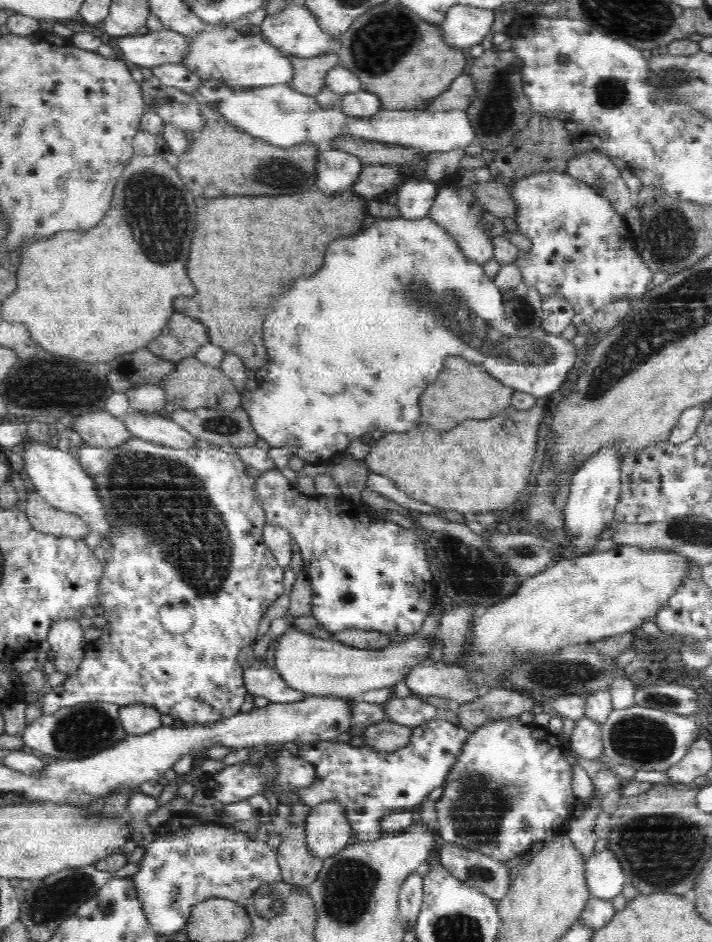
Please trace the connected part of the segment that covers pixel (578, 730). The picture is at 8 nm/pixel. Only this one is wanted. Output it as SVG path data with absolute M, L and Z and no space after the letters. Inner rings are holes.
M584 716L575 721L569 748L582 759L596 759L605 754L601 736L601 726Z

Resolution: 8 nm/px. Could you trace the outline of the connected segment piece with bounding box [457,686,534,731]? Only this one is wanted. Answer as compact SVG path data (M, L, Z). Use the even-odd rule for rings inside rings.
M503 686L494 687L472 702L460 704L457 713L459 725L473 731L492 721L513 719L531 712L532 706L534 702L528 694L520 694Z

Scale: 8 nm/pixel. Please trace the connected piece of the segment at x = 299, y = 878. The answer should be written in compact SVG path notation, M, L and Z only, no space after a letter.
M271 813L270 822L260 826L268 833L274 832L280 836L281 844L275 852L282 881L305 888L317 879L323 860L310 853L306 845L305 826L295 826L289 818L278 817L277 813Z

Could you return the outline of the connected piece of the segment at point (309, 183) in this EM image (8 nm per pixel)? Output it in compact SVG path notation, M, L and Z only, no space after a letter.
M202 103L201 117L203 127L198 132L198 136L192 140L190 146L185 146L184 152L178 156L176 171L180 179L186 184L186 189L196 192L198 196L208 196L208 198L218 198L218 196L242 196L248 190L248 196L282 196L288 192L306 192L314 190L316 187L316 167L315 157L322 147L312 143L300 143L294 147L277 147L261 138L248 134L247 131L238 129L231 124L224 116L220 115L212 106Z

